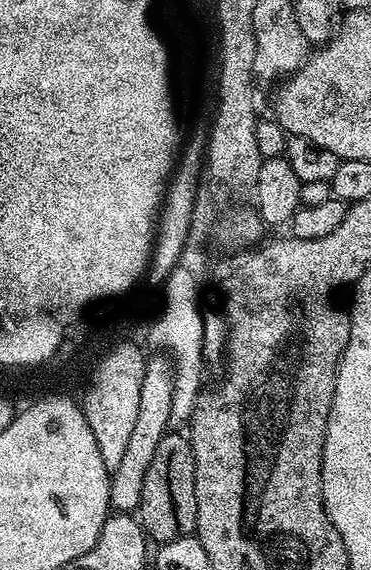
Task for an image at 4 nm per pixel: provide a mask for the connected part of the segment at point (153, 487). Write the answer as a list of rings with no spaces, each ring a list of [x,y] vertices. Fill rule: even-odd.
[[[167,431],[166,437],[156,446],[152,463],[144,474],[144,488],[140,490],[140,502],[136,519],[143,532],[159,545],[172,542],[181,536],[189,536],[196,529],[196,482],[192,446],[181,431]]]

